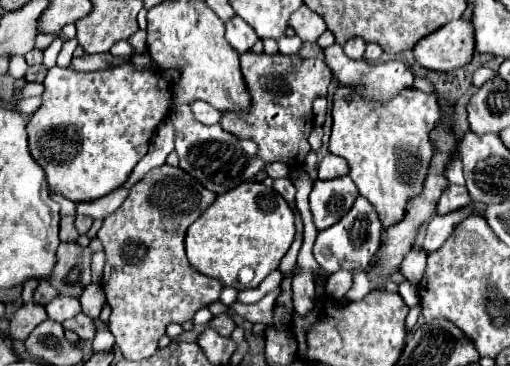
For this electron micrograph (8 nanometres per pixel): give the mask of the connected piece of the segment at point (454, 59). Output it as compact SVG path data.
M454 20L444 24L436 32L428 34L414 46L414 60L434 72L450 72L466 66L474 54L472 24Z

